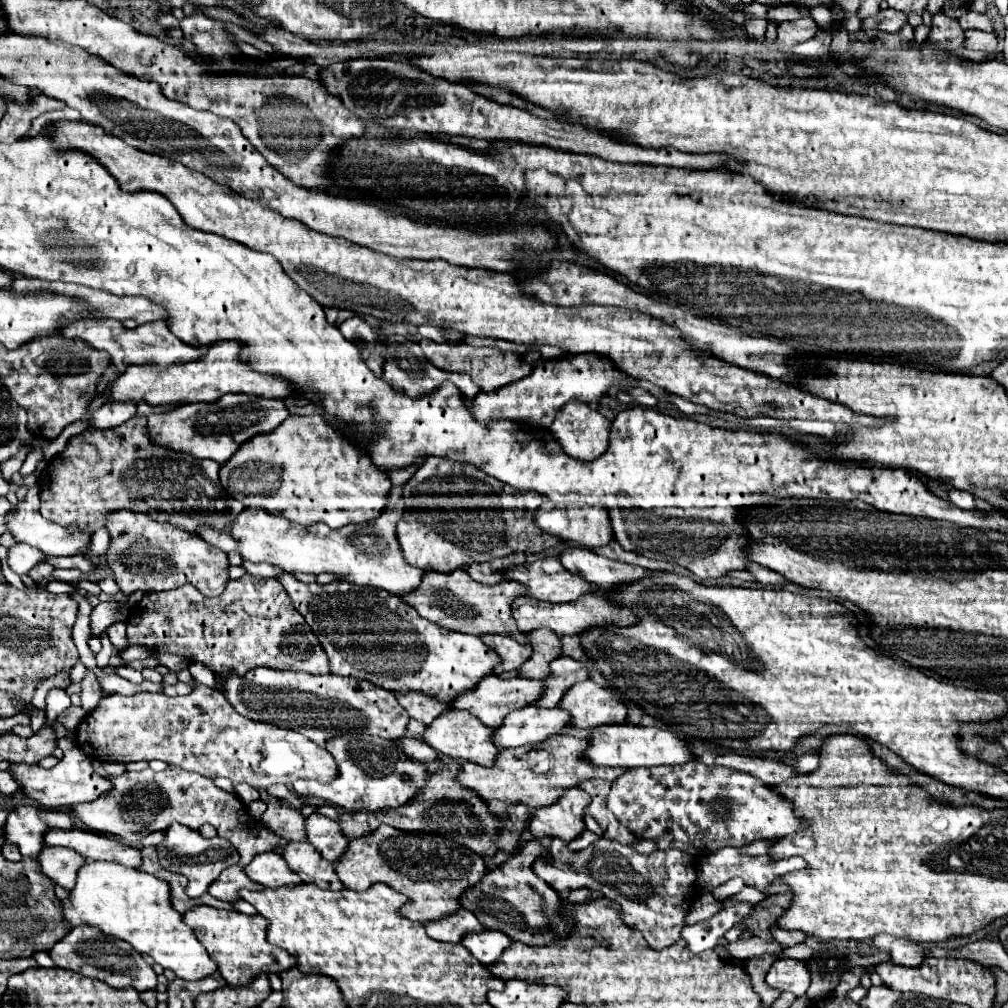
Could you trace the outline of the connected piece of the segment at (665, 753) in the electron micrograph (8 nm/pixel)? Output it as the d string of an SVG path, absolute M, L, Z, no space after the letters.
M602 725L594 729L586 759L594 765L610 767L652 767L652 765L678 765L694 759L688 743L676 733L658 727L632 727L632 725Z

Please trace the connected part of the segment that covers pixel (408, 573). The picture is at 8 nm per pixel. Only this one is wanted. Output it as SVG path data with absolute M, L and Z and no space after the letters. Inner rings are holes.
M244 511L234 517L234 521L226 527L226 531L202 527L200 535L204 537L204 541L216 545L222 551L238 549L244 559L254 563L268 561L272 565L282 567L288 573L312 573L312 575L332 573L336 575L336 579L348 581L352 585L376 587L390 591L398 597L404 597L420 587L424 571L404 561L400 553L400 543L396 541L398 519L400 519L398 511L388 511L386 519L346 525L338 531L332 531L324 523L300 527L296 523L284 521L284 517Z

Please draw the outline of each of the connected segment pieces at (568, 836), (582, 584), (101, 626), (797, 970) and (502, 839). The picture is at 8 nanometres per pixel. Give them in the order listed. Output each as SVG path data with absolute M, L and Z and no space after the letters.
M580 787L566 789L564 797L556 805L534 811L528 831L536 839L560 837L564 843L570 843L572 839L580 837L586 831L584 815L590 803L592 803L592 797Z
M544 557L530 565L508 571L508 577L530 587L528 597L548 603L572 603L588 593L596 593L584 577L570 573L558 557Z
M110 601L110 603L100 603L93 608L90 621L92 635L100 637L116 621L116 609L118 609L116 605L118 601Z
M784 957L784 959L776 959L776 963L770 967L766 975L766 983L780 991L792 991L794 997L802 997L810 987L810 977L802 961Z
M502 831L500 833L500 837L498 837L498 847L502 849L502 851L508 851L508 853L512 853L512 851L516 851L518 849L518 843L520 843L520 833L518 831Z

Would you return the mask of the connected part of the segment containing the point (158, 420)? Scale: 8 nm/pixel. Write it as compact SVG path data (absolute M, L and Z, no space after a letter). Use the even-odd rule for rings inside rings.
M224 395L212 403L196 403L196 405L182 405L170 413L150 415L148 429L152 441L156 445L170 447L174 451L190 453L198 459L214 459L220 465L228 461L236 449L250 441L260 433L272 433L286 417L290 415L284 399L264 399L256 395Z

